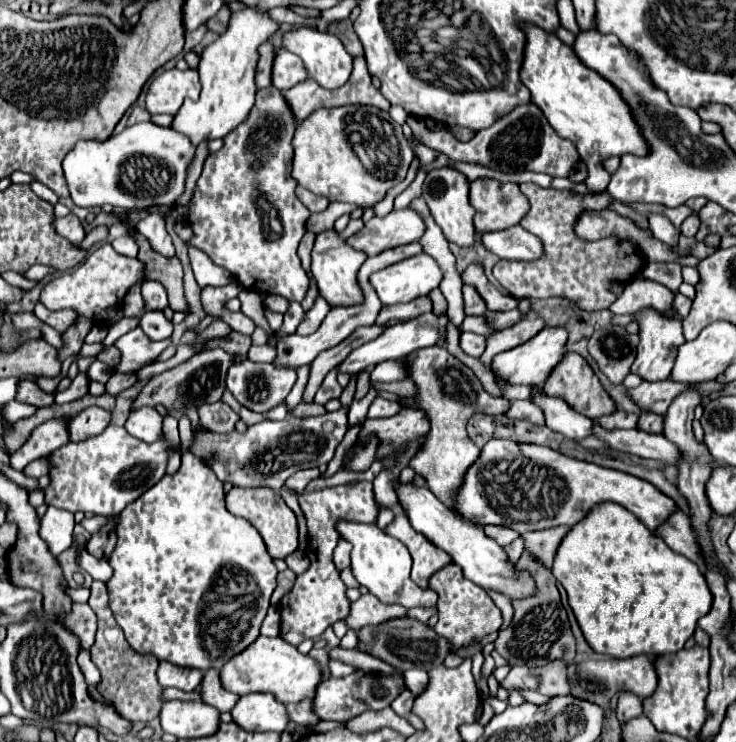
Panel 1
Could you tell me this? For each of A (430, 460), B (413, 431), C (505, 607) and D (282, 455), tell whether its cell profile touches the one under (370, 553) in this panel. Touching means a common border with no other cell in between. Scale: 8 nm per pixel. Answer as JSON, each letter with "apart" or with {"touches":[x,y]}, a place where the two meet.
{"A":"apart","B":"apart","C":"apart","D":"apart"}

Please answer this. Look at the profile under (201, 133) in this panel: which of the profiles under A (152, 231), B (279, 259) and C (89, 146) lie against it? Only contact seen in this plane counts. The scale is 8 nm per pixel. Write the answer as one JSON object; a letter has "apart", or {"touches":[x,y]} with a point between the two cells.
{"A":"apart","B":{"touches":[247,116]},"C":{"touches":[184,134]}}

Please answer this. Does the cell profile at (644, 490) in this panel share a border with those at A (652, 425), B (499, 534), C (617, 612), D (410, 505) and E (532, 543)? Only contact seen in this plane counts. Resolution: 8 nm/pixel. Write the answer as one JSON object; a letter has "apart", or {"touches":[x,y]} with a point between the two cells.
{"A":"apart","B":{"touches":[505,527]},"C":{"touches":[618,506]},"D":{"touches":[465,518]},"E":{"touches":[546,529]}}

